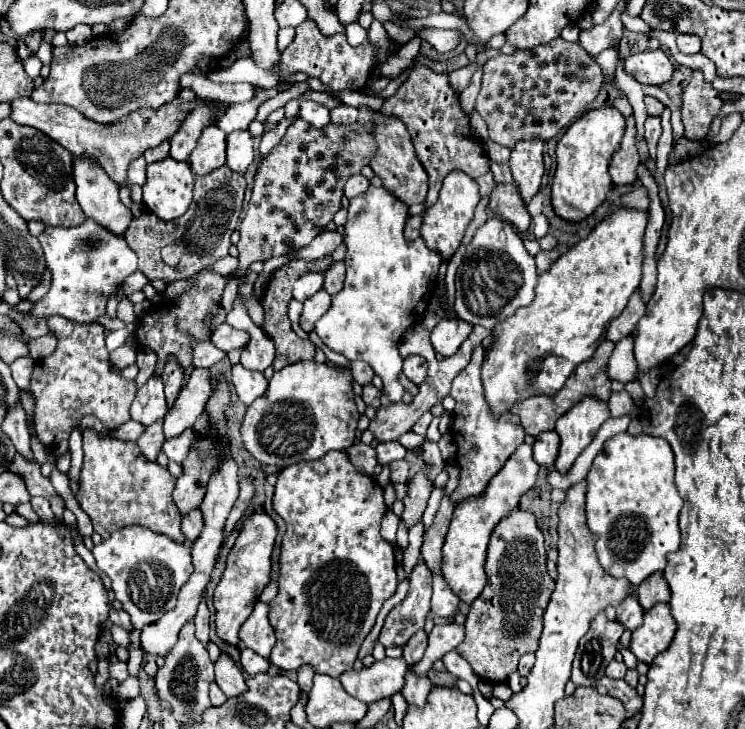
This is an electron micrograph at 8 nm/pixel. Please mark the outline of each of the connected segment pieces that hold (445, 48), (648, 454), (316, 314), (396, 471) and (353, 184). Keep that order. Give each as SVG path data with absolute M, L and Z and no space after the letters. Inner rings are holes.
M422 28L416 32L421 39L430 43L438 53L446 54L458 48L460 44L460 34L454 30L445 30L439 28Z
M628 432L616 434L610 438L602 452L594 458L592 468L586 476L588 492L586 492L586 516L588 528L596 534L596 554L600 566L614 578L626 578L634 586L646 580L652 572L664 570L668 564L668 554L680 548L680 528L678 514L684 500L678 494L674 482L674 452L670 444L658 436L638 434L632 436Z
M318 290L312 298L308 298L308 300L304 302L304 312L302 312L302 316L300 316L302 328L304 328L306 332L312 332L314 322L328 312L330 304L332 304L332 302L330 302L330 296L328 296L324 290Z
M396 460L396 462L390 464L390 482L408 482L406 460Z
M354 174L348 178L346 186L344 186L344 196L346 198L354 198L354 196L360 196L362 192L366 192L370 186L370 180L362 174Z

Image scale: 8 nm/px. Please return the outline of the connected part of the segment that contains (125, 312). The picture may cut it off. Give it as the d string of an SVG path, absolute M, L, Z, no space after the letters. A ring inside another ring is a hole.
M122 298L122 300L118 302L118 320L122 320L124 324L136 320L134 304L132 304L128 298Z

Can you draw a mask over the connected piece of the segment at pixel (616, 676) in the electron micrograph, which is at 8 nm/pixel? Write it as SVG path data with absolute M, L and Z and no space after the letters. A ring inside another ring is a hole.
M612 660L612 664L608 664L608 668L606 668L606 676L612 678L612 680L622 680L624 674L626 674L626 666L624 666L624 662L616 662L616 660Z

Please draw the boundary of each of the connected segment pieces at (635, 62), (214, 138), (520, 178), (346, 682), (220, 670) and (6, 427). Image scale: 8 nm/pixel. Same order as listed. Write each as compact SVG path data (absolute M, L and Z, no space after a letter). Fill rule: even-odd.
M658 48L654 52L644 50L640 54L632 54L630 58L624 60L624 70L634 80L638 80L642 86L648 86L648 84L660 86L672 78L674 64L666 56L666 52L662 48Z
M214 124L204 128L196 148L192 150L188 158L188 164L192 172L198 176L224 166L226 164L226 134Z
M520 140L512 148L512 158L510 158L510 170L514 176L514 182L528 204L530 198L540 190L540 180L544 174L544 140Z
M384 658L380 662L374 662L370 668L362 668L360 672L344 672L344 676L340 676L340 682L350 696L372 704L376 700L400 692L400 688L404 686L406 672L408 664L404 658Z
M222 652L216 660L216 684L222 688L226 698L234 698L246 688L240 666L226 652Z
M16 404L6 412L6 418L2 420L2 432L12 440L12 444L22 456L26 456L28 460L34 460L30 452L30 432L26 424L26 412L20 404Z

